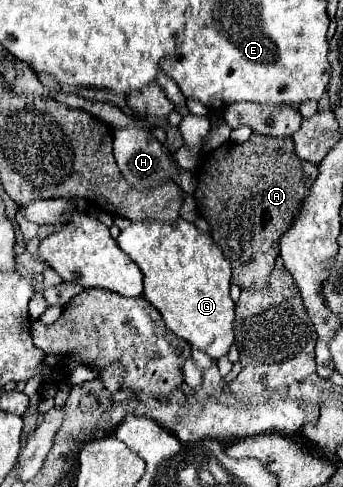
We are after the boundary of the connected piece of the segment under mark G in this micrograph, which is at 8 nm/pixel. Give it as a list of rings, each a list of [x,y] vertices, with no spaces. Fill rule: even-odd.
[[[177,219],[173,223],[159,221],[135,221],[127,229],[123,229],[117,237],[119,247],[139,265],[143,273],[143,297],[159,309],[165,327],[185,339],[191,347],[205,351],[213,359],[219,359],[229,353],[233,345],[233,319],[235,319],[235,303],[229,297],[229,281],[231,267],[223,257],[221,249],[209,239],[207,233],[199,233],[193,223],[185,219]]]

